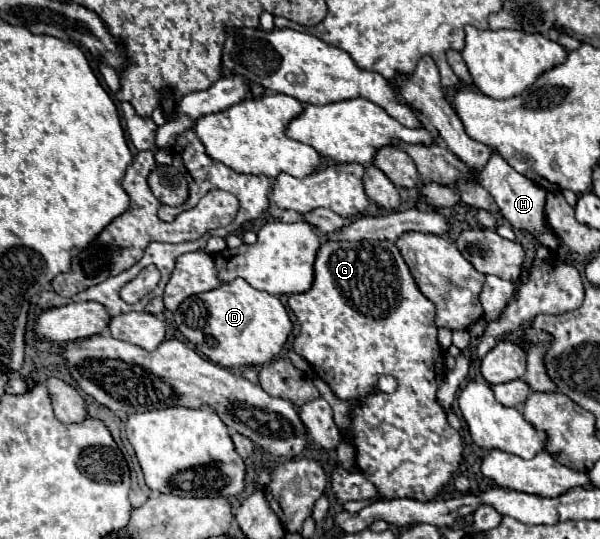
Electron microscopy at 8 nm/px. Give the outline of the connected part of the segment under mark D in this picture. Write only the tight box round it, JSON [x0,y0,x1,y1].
[173,279,293,369]

